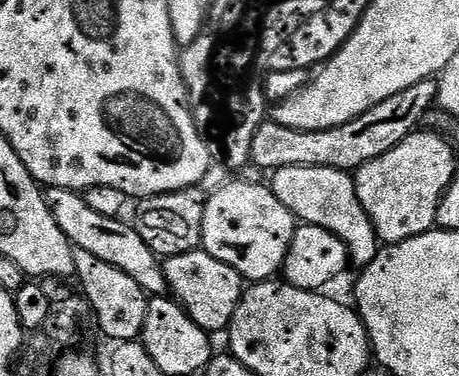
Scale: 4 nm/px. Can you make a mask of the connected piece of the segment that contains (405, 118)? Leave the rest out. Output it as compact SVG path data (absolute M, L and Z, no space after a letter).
M434 79L422 80L393 94L365 114L329 130L293 130L275 120L266 119L253 136L251 164L260 170L285 166L321 166L354 173L356 168L393 150L393 146L400 144L404 136L416 131L420 127L419 119L430 110L431 104L433 108L438 94L439 86Z

